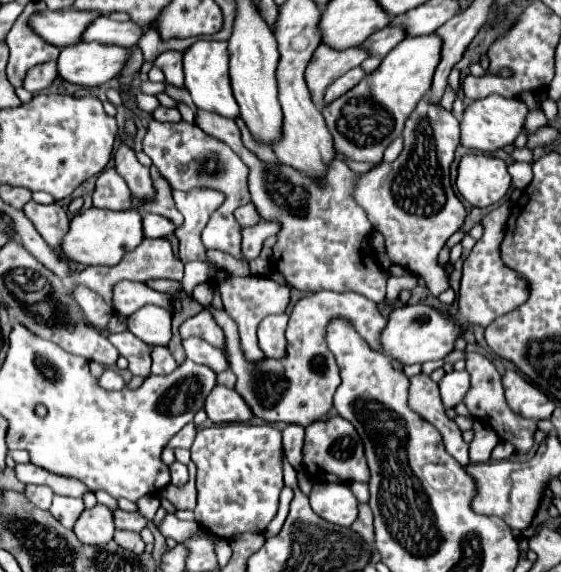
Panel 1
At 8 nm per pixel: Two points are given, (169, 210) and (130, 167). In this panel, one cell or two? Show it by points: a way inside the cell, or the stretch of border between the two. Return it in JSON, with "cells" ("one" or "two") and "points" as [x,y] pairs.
{"cells":"two","points":[[133,197],[136,200],[143,202],[154,201],[155,188],[149,169]]}

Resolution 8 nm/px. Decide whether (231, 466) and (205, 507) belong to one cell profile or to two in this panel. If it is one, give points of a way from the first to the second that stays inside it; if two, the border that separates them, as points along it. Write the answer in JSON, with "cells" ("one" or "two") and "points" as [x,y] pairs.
{"cells":"one","points":[[226,475],[212,484]]}

